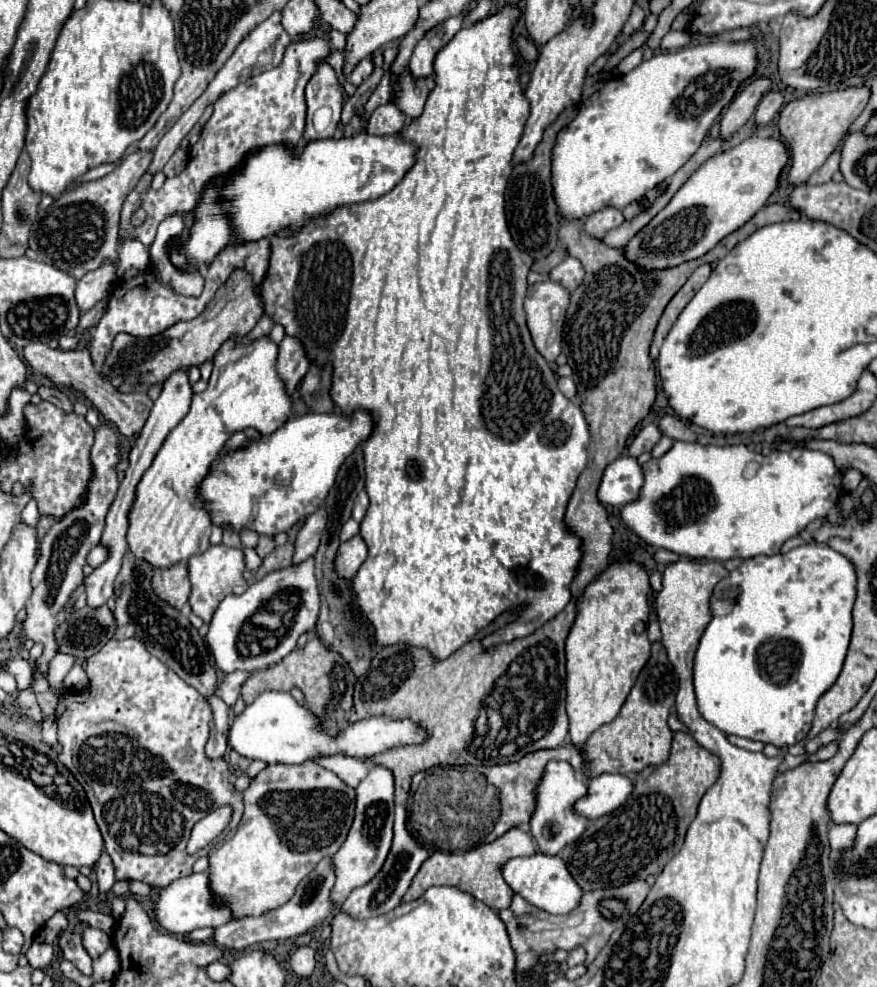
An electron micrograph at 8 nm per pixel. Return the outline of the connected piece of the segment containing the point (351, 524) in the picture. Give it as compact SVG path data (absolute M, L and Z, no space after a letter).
M350 518L350 520L342 526L342 532L340 532L340 542L346 542L346 540L354 538L358 532L360 532L360 524L358 524L354 518Z

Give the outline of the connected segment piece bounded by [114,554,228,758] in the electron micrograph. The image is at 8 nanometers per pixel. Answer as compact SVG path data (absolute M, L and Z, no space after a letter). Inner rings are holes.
M132 554L124 556L122 570L116 578L116 632L114 638L140 638L150 654L154 654L158 660L162 660L168 668L172 668L186 684L194 686L204 698L208 698L214 718L210 722L210 740L206 744L206 756L220 758L226 756L226 732L228 732L228 706L214 696L216 690L216 668L210 664L210 656L204 644L204 638L192 628L188 618L180 612L176 612L170 604L160 600L152 588L152 568L146 566L146 562L138 562L132 558ZM120 584L124 584L124 590L120 592Z

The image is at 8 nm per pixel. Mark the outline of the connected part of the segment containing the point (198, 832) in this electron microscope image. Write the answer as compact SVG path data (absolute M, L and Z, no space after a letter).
M220 806L218 810L210 812L208 816L204 816L202 820L198 820L192 828L192 836L188 840L186 852L188 854L196 854L198 850L202 850L204 846L208 846L230 822L232 814L228 812L228 806Z

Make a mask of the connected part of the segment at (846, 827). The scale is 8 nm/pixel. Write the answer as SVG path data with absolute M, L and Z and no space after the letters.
M838 824L838 826L830 826L828 838L830 838L830 846L832 846L832 862L836 862L842 854L842 850L850 848L854 844L854 834L856 834L856 826L854 824Z

